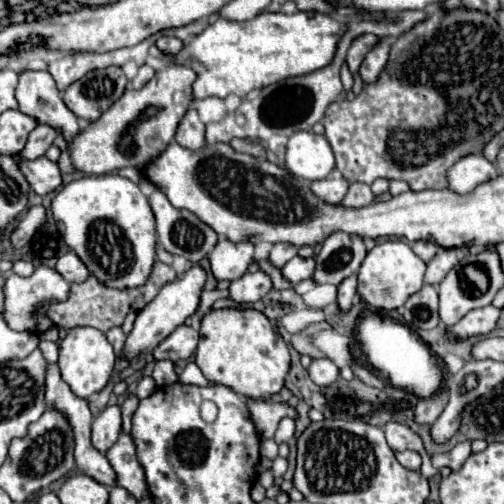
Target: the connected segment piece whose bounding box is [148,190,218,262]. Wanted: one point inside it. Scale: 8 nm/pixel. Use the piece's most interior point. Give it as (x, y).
(180, 232)

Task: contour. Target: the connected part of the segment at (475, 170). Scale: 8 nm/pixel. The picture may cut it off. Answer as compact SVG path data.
M482 152L478 154L468 154L460 158L452 168L446 172L448 180L448 190L458 192L458 194L468 194L472 192L478 184L488 182L498 176L496 166L484 158Z

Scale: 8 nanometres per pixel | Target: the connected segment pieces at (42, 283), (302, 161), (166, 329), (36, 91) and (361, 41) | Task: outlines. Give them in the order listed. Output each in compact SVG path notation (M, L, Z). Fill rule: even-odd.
M36 268L36 272L28 278L22 278L18 274L10 274L6 278L4 294L6 294L6 310L4 310L4 320L8 326L14 330L32 330L32 332L44 332L46 328L52 326L48 318L36 318L36 310L52 300L66 300L68 298L68 288L70 284L54 270L54 268ZM38 324L38 330L36 330Z
M296 132L286 146L286 168L300 178L320 180L334 170L334 152L326 136L314 132Z
M194 264L190 270L186 270L176 280L164 284L160 288L160 292L156 294L156 298L152 302L148 302L144 310L138 312L134 328L126 340L124 356L134 358L134 356L146 352L148 348L156 348L166 336L170 336L178 326L182 326L186 318L196 314L196 310L200 306L200 294L204 290L204 284L206 284L206 270L200 264Z
M24 70L20 74L16 98L20 104L20 112L36 116L40 124L52 124L54 128L60 128L66 140L72 140L72 136L80 132L76 116L68 110L68 106L60 98L60 92L50 72Z
M362 34L362 36L352 40L352 44L348 48L348 54L346 54L346 62L352 70L352 74L358 72L364 56L368 54L368 48L372 48L372 44L376 44L376 40L378 40L378 36L374 36L374 34Z

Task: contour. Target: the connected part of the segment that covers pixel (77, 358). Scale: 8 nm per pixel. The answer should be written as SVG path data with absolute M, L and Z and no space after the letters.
M82 326L82 328L72 328L66 332L66 338L58 342L58 366L60 366L60 374L62 380L70 386L70 390L78 396L78 398L88 398L94 392L100 392L112 374L114 362L116 362L116 354L112 350L112 344L108 344L108 338L90 326Z

